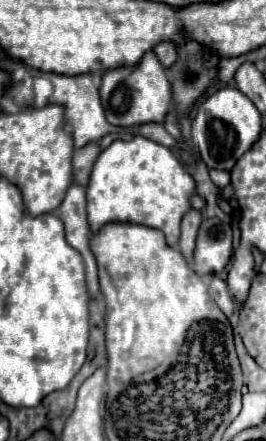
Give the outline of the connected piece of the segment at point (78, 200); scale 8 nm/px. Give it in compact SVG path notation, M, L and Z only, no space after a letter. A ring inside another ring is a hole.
M71 184L61 206L59 206L59 212L61 212L59 218L65 224L67 242L83 256L89 294L91 294L91 298L97 298L99 282L97 282L97 264L95 264L95 258L89 250L89 224L87 224L87 212L85 212L85 188Z

